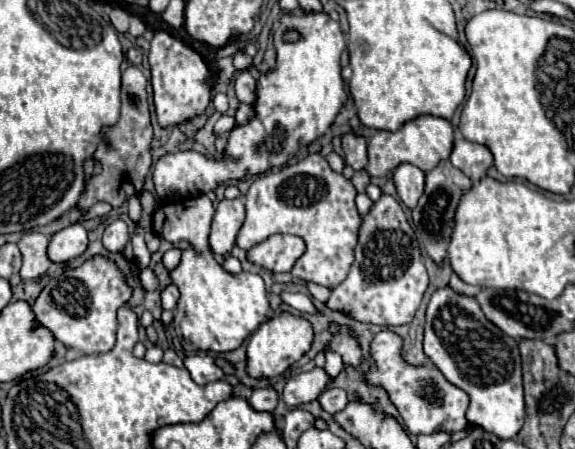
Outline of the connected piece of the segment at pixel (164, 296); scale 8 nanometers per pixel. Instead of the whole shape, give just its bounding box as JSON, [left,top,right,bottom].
[161,284,179,310]

